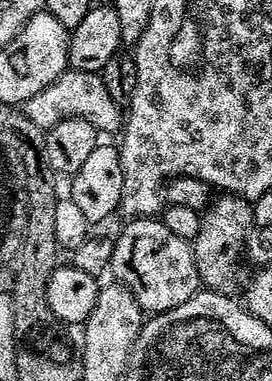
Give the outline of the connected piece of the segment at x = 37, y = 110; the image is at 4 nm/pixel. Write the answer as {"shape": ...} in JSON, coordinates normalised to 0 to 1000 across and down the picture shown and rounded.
{"shape":[[[261,178],[224,192],[217,207],[202,207],[202,218],[158,228],[158,239],[140,239],[132,249],[114,249],[114,260],[92,265],[85,294],[99,302],[99,312],[114,312],[114,323],[129,323],[129,333],[162,341],[202,333],[202,323],[232,323],[232,312],[265,307],[320,312],[375,352],[415,346],[426,352],[452,328],[449,278],[408,260],[371,194]]]}

